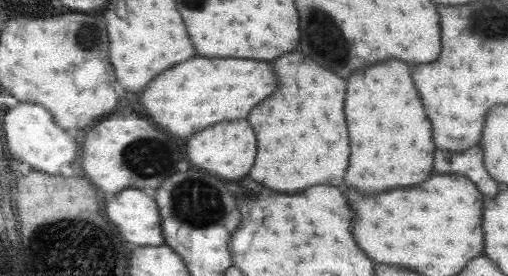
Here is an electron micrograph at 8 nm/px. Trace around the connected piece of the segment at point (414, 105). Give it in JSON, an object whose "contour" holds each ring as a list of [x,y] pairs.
{"contour":[[[387,60],[347,78],[347,122],[351,122],[351,170],[347,170],[347,187],[361,188],[365,194],[385,192],[383,188],[421,184],[433,172],[433,136],[431,124],[421,106],[417,88],[411,80],[409,66],[401,60]]]}

